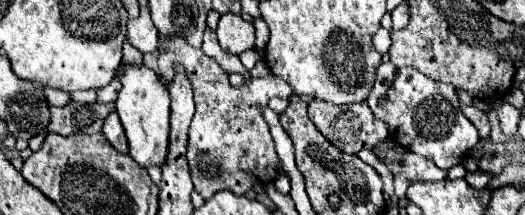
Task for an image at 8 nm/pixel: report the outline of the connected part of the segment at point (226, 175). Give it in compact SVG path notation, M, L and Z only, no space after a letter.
M177 37L165 53L159 53L159 71L165 85L175 79L175 65L185 69L187 79L193 85L195 115L189 127L187 161L195 191L203 199L209 199L223 189L229 189L235 195L245 195L249 189L253 189L255 181L267 183L287 175L275 151L269 125L263 119L263 107L267 105L269 97L288 99L293 93L283 79L263 77L251 79L241 87L231 87L229 75L219 67L219 63L207 57L201 49L189 47L181 37Z

